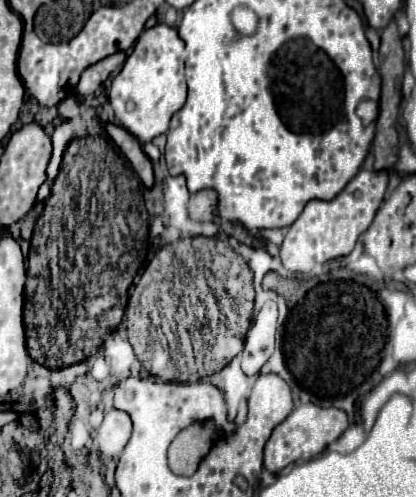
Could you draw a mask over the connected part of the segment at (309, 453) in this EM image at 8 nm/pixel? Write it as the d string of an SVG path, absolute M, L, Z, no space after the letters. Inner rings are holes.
M312 402L300 404L286 416L286 420L282 420L272 430L272 436L268 438L268 442L264 446L264 468L270 470L272 474L278 474L288 464L294 464L300 460L310 460L310 458L322 454L322 450L330 442L334 442L346 428L348 428L348 416L344 410L322 408Z

